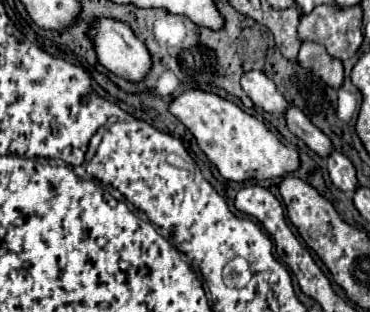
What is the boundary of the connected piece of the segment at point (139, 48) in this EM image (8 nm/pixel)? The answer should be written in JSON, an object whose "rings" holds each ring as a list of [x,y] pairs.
{"rings":[[[99,19],[91,31],[91,39],[95,43],[99,63],[117,77],[137,83],[143,81],[143,77],[147,77],[151,71],[151,53],[147,53],[147,45],[143,45],[143,41],[139,41],[125,23],[115,19]]]}

